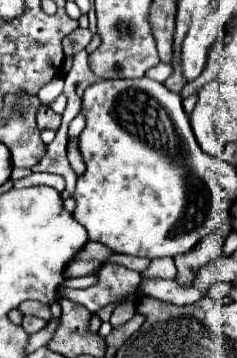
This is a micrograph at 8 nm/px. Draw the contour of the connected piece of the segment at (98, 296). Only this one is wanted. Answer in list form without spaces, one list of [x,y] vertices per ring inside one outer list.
[[[106,263],[98,273],[98,285],[88,289],[62,289],[60,295],[87,308],[92,314],[112,301],[122,301],[126,295],[136,293],[142,275],[116,263]]]

